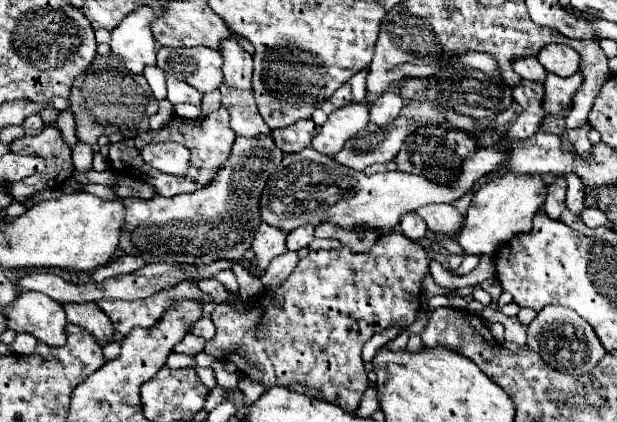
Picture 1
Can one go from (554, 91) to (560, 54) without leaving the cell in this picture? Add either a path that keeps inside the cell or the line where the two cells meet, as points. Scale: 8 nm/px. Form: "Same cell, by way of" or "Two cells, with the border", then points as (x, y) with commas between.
Two cells, with the border (548, 73), (554, 73), (559, 77), (570, 77), (571, 75), (580, 72)

